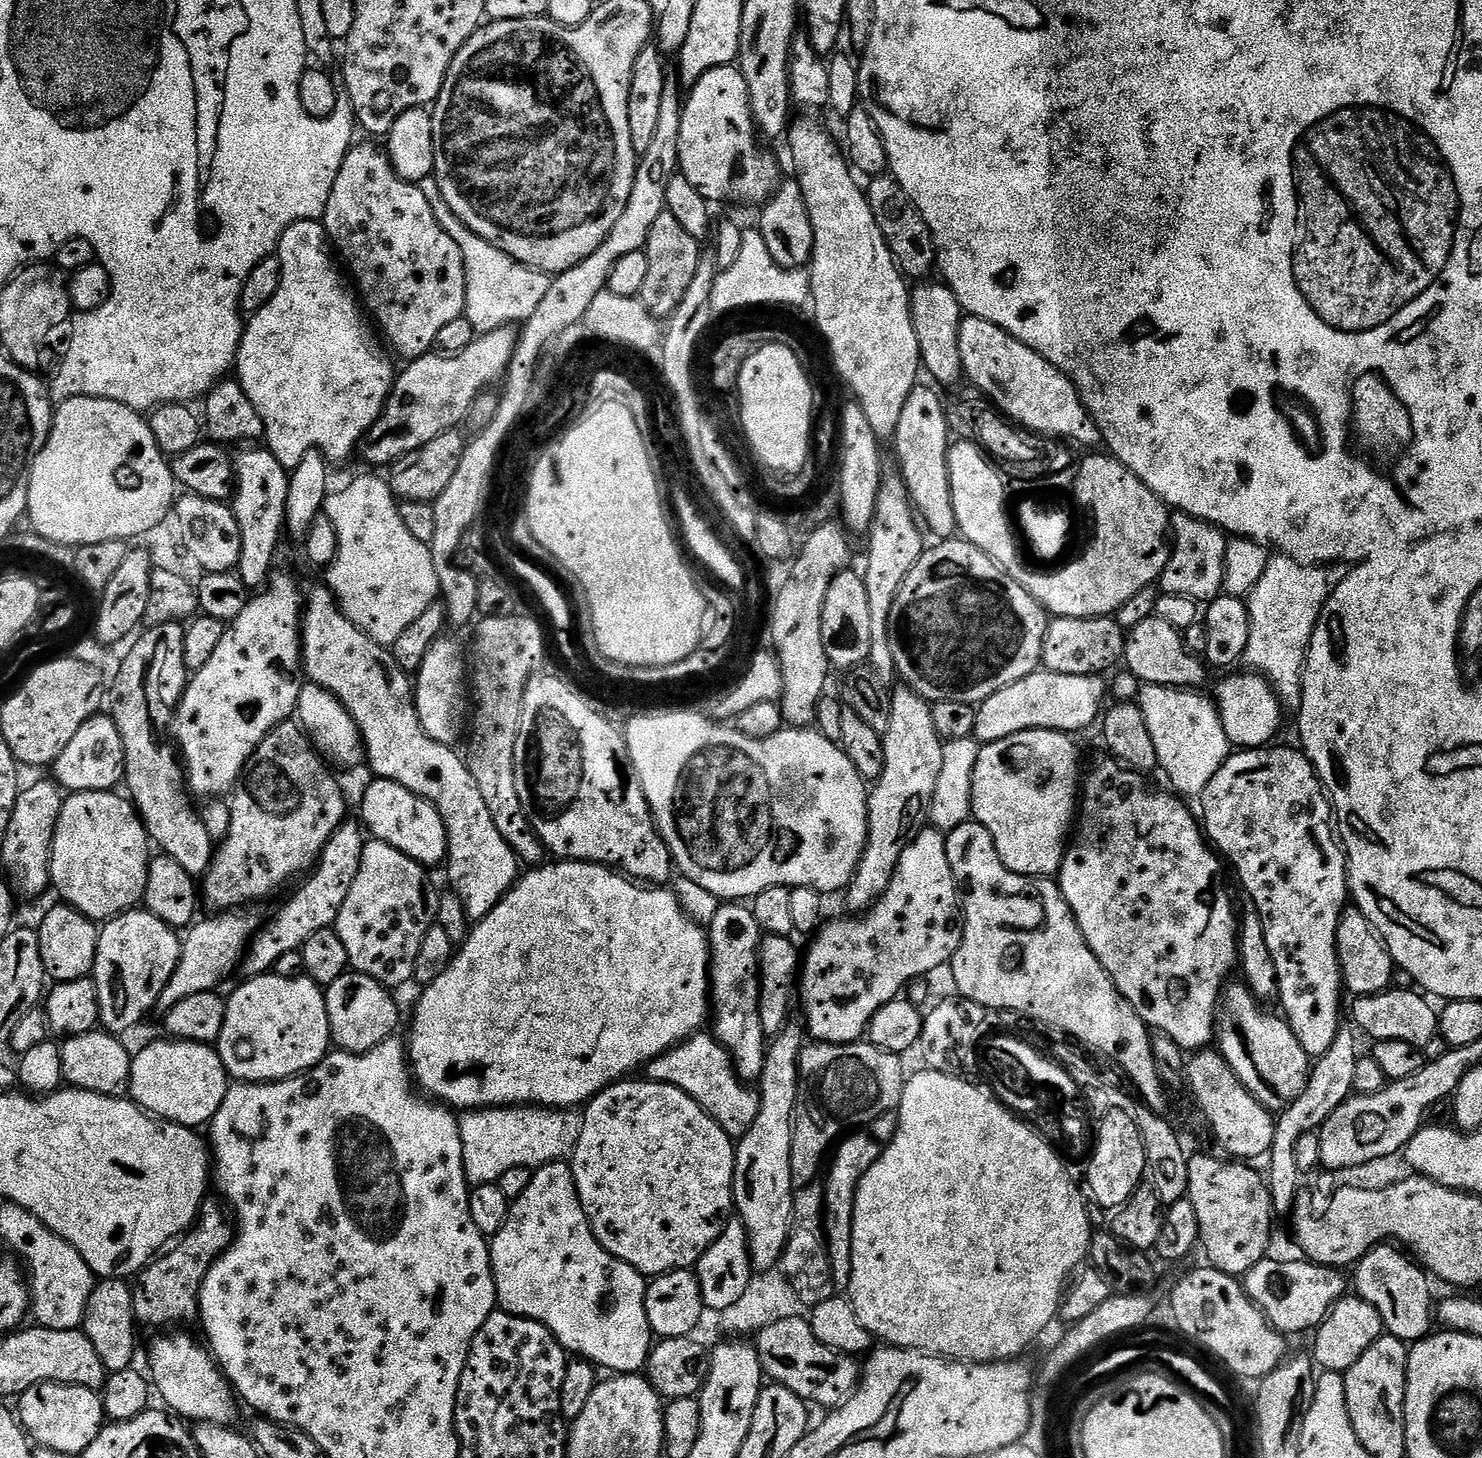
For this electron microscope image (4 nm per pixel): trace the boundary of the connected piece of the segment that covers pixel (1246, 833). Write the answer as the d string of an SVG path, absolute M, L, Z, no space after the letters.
M1265 746L1262 748L1246 748L1236 750L1229 755L1225 764L1220 767L1218 774L1214 774L1212 781L1206 786L1202 803L1204 803L1204 820L1202 816L1202 828L1207 839L1214 845L1215 851L1225 861L1232 863L1240 884L1252 895L1251 907L1256 909L1260 915L1264 933L1266 934L1266 946L1270 946L1270 958L1274 958L1274 970L1278 970L1276 979L1276 990L1278 993L1278 1004L1281 1004L1283 1015L1288 1021L1290 1030L1294 1030L1294 1038L1298 1038L1298 1046L1306 1050L1309 1058L1319 1058L1330 1050L1330 1045L1342 1027L1340 1020L1340 992L1342 993L1342 977L1340 975L1340 959L1336 949L1336 935L1340 925L1340 917L1344 915L1344 909L1350 900L1348 890L1348 861L1344 849L1338 843L1337 833L1334 831L1334 812L1330 807L1329 797L1326 789L1312 766L1312 761L1304 755L1299 747L1296 748L1272 748L1276 746Z

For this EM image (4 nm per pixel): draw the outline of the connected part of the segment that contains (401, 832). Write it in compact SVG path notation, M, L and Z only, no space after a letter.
M376 778L371 782L373 784L365 790L360 800L359 816L371 839L386 842L394 846L394 850L402 850L402 854L425 866L443 865L448 855L448 839L444 819L436 807L426 802L426 798L406 790L406 786L398 786L398 782L393 780Z

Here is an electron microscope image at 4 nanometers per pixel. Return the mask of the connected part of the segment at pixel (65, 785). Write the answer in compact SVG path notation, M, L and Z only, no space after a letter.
M97 714L88 719L70 738L70 746L58 754L56 763L51 765L51 775L65 793L74 792L106 792L115 789L124 779L124 747L122 734L118 734L118 726L111 715Z

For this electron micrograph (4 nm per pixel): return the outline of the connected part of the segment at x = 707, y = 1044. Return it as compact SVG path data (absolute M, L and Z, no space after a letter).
M701 1030L695 1036L689 1036L682 1044L663 1052L657 1060L651 1060L646 1066L646 1076L659 1084L669 1084L694 1098L722 1130L733 1138L739 1138L754 1126L754 1118L758 1118L760 1093L755 1087L749 1086L740 1079L732 1053L727 1052L716 1041L716 1037Z

